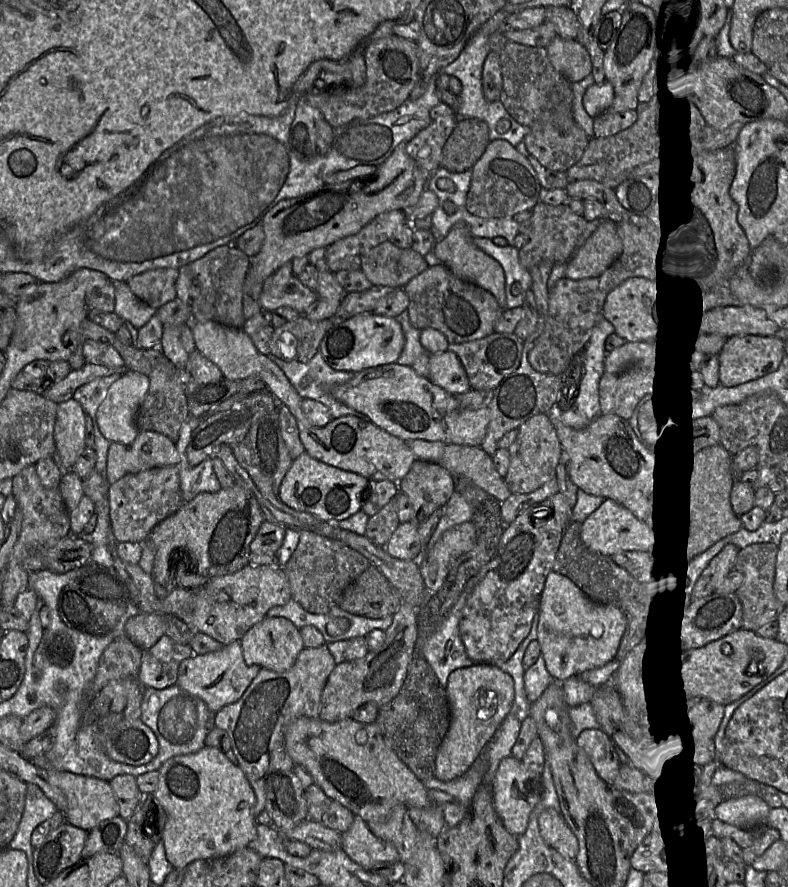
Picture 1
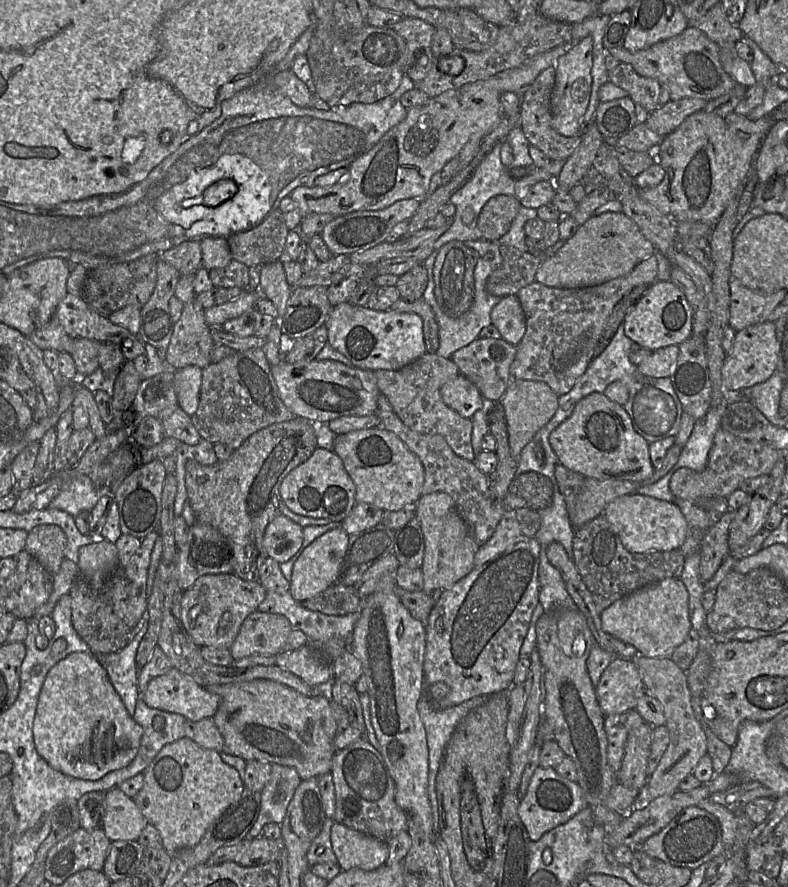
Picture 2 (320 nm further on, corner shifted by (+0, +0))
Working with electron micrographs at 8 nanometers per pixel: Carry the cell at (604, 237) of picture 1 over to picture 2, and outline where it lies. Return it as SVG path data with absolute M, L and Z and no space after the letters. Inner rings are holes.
M606 212L591 216L554 255L543 259L535 280L548 287L563 289L597 286L627 275L655 251L653 244L623 212Z

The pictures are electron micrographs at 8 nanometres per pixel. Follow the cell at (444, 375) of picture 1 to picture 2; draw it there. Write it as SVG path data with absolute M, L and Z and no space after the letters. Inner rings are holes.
M462 374L447 381L441 388L444 403L470 419L483 406L483 397L476 386Z

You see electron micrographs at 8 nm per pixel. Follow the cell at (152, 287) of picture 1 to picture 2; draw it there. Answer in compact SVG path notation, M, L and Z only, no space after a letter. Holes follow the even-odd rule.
M201 239L177 243L170 250L159 254L159 260L172 265L181 276L195 275L202 267Z

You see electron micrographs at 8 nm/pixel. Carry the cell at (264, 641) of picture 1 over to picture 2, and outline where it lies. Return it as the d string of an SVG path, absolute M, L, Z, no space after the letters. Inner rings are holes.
M255 610L246 616L228 650L234 660L252 655L276 656L283 651L292 629L285 616Z

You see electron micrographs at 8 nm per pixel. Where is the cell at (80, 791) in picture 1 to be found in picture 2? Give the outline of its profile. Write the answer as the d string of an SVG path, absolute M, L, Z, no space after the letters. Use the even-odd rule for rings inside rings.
M119 787L105 793L105 809L101 828L112 841L138 841L147 825L139 807Z

